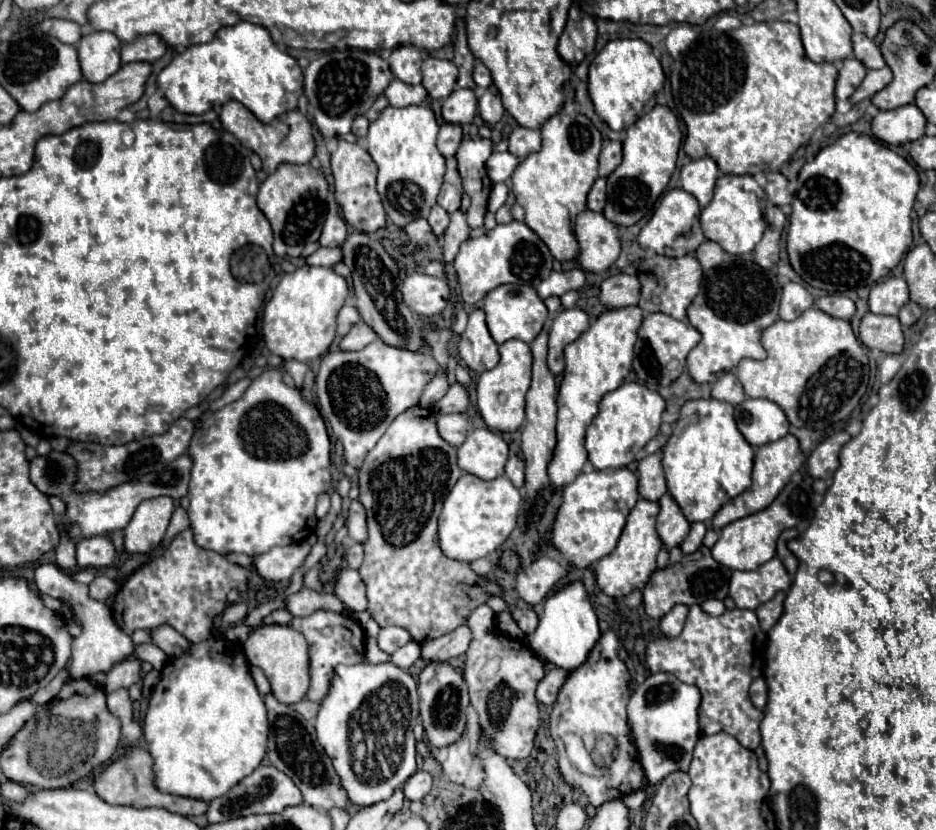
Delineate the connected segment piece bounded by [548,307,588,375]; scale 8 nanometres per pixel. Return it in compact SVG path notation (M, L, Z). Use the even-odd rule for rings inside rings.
M562 309L550 327L548 341L548 367L554 375L564 371L564 347L576 341L588 329L588 315L580 309Z

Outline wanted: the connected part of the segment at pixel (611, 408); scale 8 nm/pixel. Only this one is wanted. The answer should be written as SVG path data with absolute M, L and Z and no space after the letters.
M622 383L618 389L610 391L602 399L600 411L586 431L588 461L600 471L620 469L632 463L644 445L658 433L664 407L666 403L658 393L638 383Z

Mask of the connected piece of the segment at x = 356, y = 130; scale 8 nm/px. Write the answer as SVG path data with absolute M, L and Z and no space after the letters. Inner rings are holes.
M360 115L360 117L356 117L354 123L352 123L352 133L362 141L362 139L366 137L366 133L368 133L368 125L370 125L370 121L368 121L364 115Z

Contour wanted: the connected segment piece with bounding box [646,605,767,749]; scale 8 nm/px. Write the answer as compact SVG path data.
M692 605L684 631L674 637L674 639L662 639L658 635L658 629L652 629L652 635L656 635L654 641L648 643L646 647L646 667L652 673L658 671L670 671L674 673L682 683L692 683L700 689L702 693L702 703L700 703L700 731L706 735L712 733L720 733L726 731L732 737L736 737L744 747L748 749L756 749L760 745L760 721L764 719L764 711L756 709L748 697L748 689L752 683L752 673L754 671L762 671L756 662L763 664L763 660L759 654L754 652L763 652L760 645L764 645L764 635L767 635L760 629L758 617L754 611L742 611L742 609L734 609L734 611L726 611L720 617L712 617L708 615L700 605Z

